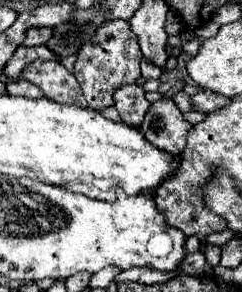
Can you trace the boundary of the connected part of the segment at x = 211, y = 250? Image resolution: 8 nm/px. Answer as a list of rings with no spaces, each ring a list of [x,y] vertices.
[[[206,245],[202,247],[204,255],[206,257],[207,262],[215,267],[220,263],[221,259],[221,248],[214,245]]]

